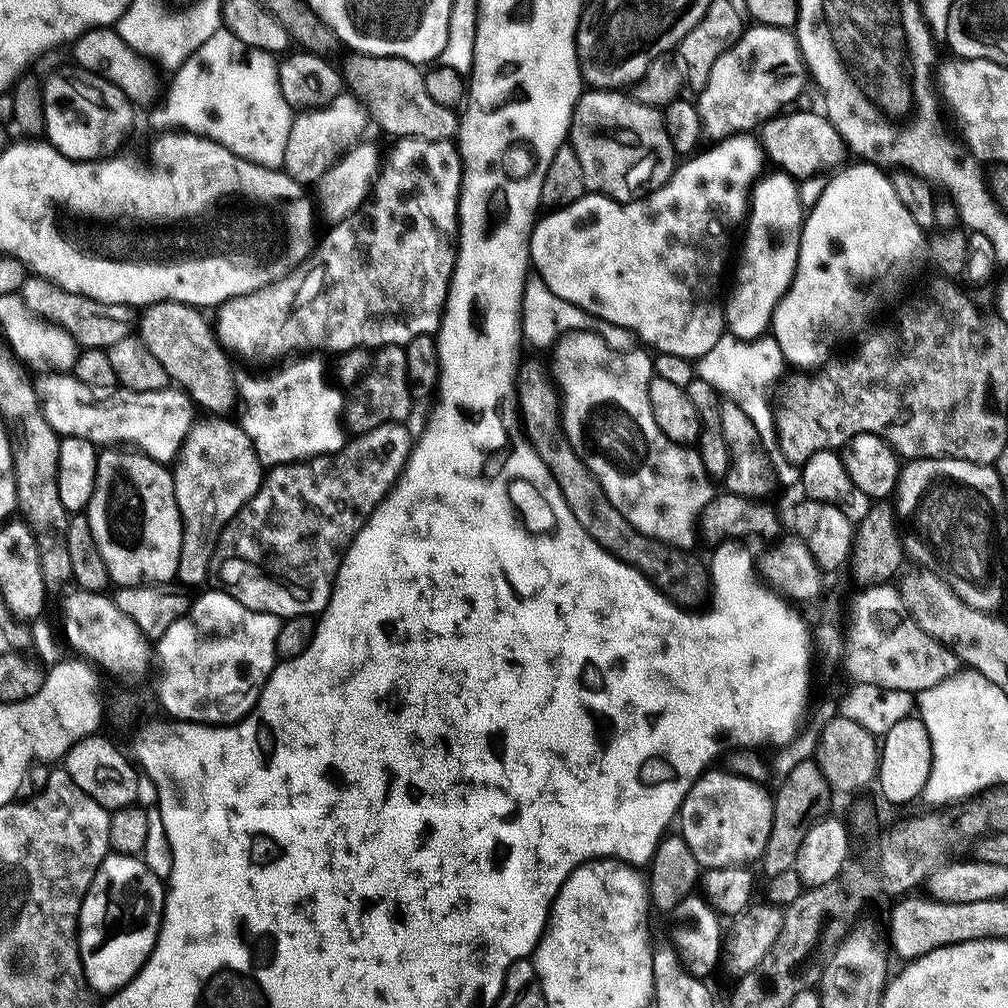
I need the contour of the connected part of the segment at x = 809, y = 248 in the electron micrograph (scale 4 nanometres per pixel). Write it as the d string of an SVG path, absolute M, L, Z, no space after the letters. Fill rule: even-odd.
M856 162L853 168L844 166L839 169L825 183L822 194L818 197L817 202L812 207L807 209L803 225L800 230L800 253L798 254L798 262L796 263L796 272L792 276L790 286L785 290L784 296L776 304L776 309L772 315L772 323L770 325L770 335L777 340L778 346L781 347L781 352L784 355L785 361L789 365L797 364L795 367L800 370L812 370L817 366L825 363L829 359L828 347L831 344L836 344L839 340L844 340L847 336L852 336L872 315L876 312L876 307L883 302L888 296L888 291L903 278L908 272L908 267L912 264L912 259L919 254L920 251L925 251L926 236L924 240L925 229L911 216L910 210L903 204L902 199L898 198L895 192L891 179L879 167L872 163Z

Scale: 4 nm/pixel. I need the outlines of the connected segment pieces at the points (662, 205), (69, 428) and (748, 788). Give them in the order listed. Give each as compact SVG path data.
M737 134L713 143L708 146L712 148L706 149L701 156L693 155L688 158L693 160L688 160L685 164L683 161L661 188L655 188L640 200L621 202L612 200L608 196L585 194L581 200L570 206L549 211L548 217L545 220L544 217L537 219L532 229L530 264L535 275L541 276L546 286L550 286L554 294L558 294L558 298L566 298L566 302L586 310L591 316L597 316L600 320L617 324L620 328L628 328L641 341L644 339L654 344L656 352L669 352L689 358L699 358L706 354L726 332L726 304L722 296L720 300L719 294L716 293L720 288L720 279L724 276L724 248L720 245L720 239L724 236L724 228L736 228L739 224L741 227L745 223L750 212L750 193L765 171L763 168L764 162L766 164L766 152L761 141L757 137L755 140L754 137L755 135L752 134Z
M56 374L60 376L44 376L38 380L38 395L44 410L44 417L48 425L61 437L77 436L86 438L97 446L103 444L133 444L145 452L145 457L153 456L156 460L177 459L180 448L184 445L186 434L192 429L194 423L194 405L192 397L187 392L176 386L169 386L161 392L131 392L128 388L121 387L113 391L105 400L96 404L97 393L89 384L84 384L74 374Z
M727 770L712 771L705 771L700 779L693 782L692 789L686 794L684 805L678 813L678 832L684 837L686 846L690 846L701 869L736 870L744 866L740 864L748 864L751 860L759 861L767 850L772 837L774 796L771 791L764 789L763 783L748 780L744 776L734 776Z

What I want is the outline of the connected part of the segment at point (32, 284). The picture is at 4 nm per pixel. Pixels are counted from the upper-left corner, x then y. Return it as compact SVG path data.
M30 276L20 290L23 301L28 305L35 302L36 298L42 298L48 304L54 319L59 327L62 327L75 338L81 347L107 348L118 342L122 337L129 335L132 328L130 324L135 323L135 309L131 305L125 304L102 304L96 300L90 300L87 296L67 292L59 285L54 285L52 281L44 277Z

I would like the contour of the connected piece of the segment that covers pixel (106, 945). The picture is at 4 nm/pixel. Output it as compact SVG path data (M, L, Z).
M109 854L94 874L94 882L84 895L78 917L80 957L84 973L93 993L111 994L127 986L148 961L160 933L160 921L164 914L166 884L161 877L153 874L139 855Z

